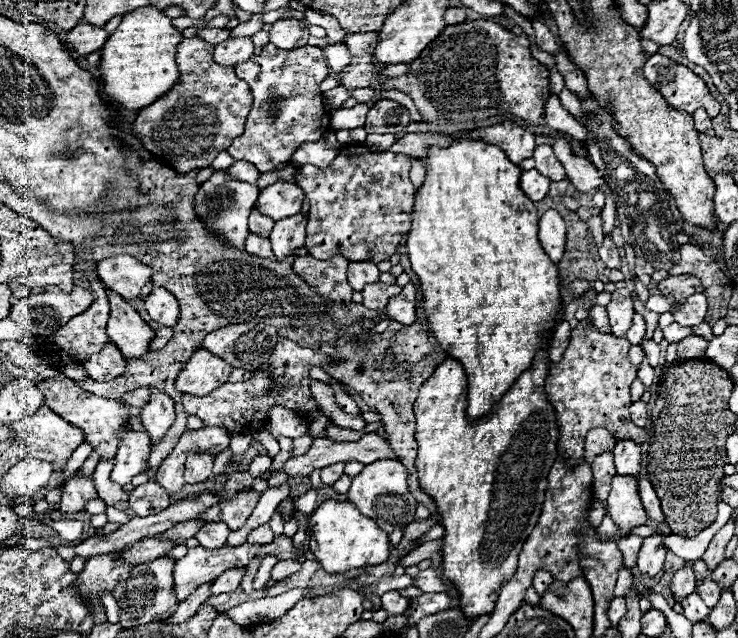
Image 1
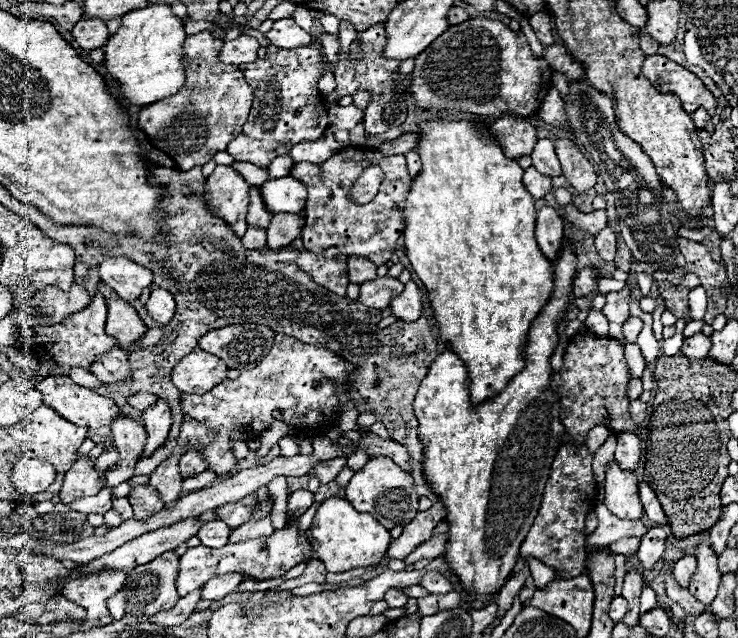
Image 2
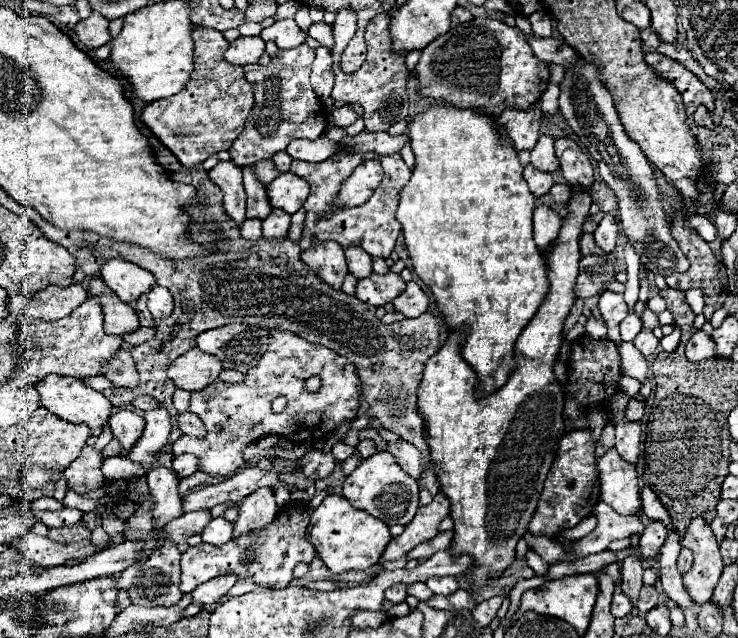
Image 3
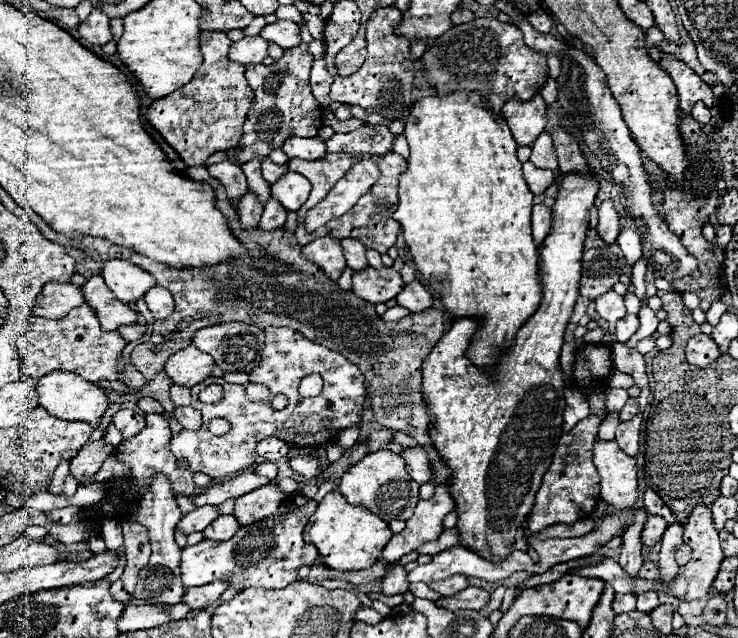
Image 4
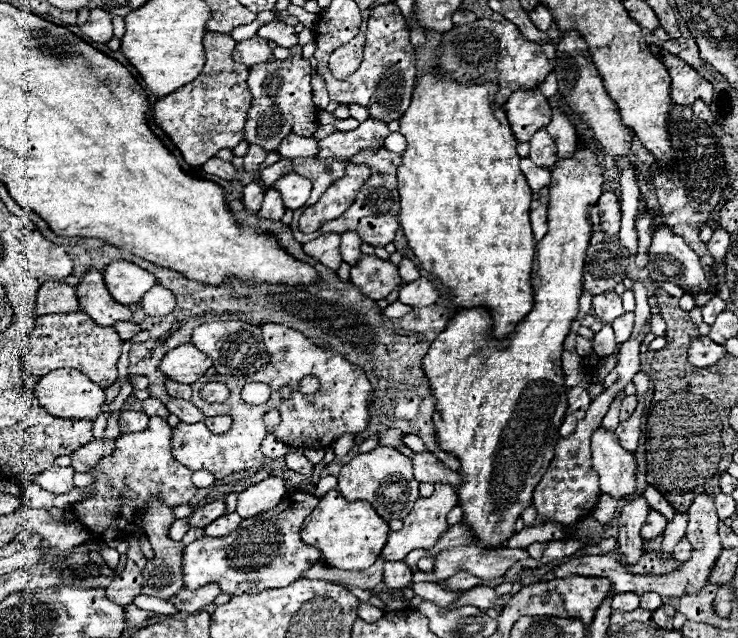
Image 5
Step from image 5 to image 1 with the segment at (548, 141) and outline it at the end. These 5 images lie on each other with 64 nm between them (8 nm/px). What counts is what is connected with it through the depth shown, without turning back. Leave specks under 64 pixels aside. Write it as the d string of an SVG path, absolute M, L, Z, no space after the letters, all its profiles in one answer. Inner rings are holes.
M540 144L540 146L536 146L532 158L536 160L536 170L542 172L544 176L548 176L550 180L558 182L558 180L564 178L564 168L562 168L562 164L556 160L556 156L554 156L550 144Z

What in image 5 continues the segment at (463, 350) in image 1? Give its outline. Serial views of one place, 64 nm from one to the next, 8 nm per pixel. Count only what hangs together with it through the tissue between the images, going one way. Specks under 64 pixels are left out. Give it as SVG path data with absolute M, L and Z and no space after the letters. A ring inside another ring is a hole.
M438 70L426 72L418 78L410 108L398 120L400 132L408 142L402 154L402 164L398 166L398 220L420 266L436 274L440 284L448 288L450 300L456 308L490 308L494 318L494 336L502 340L532 310L534 292L530 270L536 242L528 218L534 194L520 172L520 156L516 154L518 140L508 126L506 112L494 104L496 94L496 80L470 80L462 84Z

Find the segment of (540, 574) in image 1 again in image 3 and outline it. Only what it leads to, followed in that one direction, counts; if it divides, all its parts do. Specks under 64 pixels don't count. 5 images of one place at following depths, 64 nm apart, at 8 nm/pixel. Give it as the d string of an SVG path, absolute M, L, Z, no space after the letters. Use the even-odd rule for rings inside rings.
M528 550L528 552L526 552L526 558L528 558L530 568L532 568L536 574L546 574L546 572L548 572L548 566L542 562L542 558L540 558L534 550Z

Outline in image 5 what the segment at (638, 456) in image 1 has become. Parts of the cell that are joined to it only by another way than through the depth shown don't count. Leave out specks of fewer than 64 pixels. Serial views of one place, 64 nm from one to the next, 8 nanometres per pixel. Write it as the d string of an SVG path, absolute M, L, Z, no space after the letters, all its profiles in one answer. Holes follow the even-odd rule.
M634 412L626 422L620 422L616 428L616 436L628 452L636 452L638 436L640 436L640 416L636 416Z

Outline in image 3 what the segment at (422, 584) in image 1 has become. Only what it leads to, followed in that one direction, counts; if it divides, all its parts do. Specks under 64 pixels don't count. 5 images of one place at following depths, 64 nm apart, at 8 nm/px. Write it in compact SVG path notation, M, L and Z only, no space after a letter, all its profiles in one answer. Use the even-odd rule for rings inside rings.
M450 576L450 578L426 580L426 584L428 584L428 588L430 588L434 594L438 594L438 596L448 596L448 594L452 594L452 592L456 592L456 590L460 588L458 578L454 578L454 576Z

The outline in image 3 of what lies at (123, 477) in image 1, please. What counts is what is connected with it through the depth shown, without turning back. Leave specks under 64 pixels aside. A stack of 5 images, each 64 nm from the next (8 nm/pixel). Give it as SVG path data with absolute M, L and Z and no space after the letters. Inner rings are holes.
M120 410L118 414L112 414L108 422L110 422L112 434L122 444L122 452L128 452L132 444L136 444L138 436L142 436L142 430L144 430L144 418L140 418L130 410Z

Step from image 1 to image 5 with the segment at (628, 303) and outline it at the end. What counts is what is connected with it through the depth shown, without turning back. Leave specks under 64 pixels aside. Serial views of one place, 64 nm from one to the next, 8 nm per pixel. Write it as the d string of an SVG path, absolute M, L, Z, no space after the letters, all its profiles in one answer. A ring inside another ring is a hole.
M604 292L592 298L592 310L602 322L614 322L614 318L624 314L622 298L616 292Z

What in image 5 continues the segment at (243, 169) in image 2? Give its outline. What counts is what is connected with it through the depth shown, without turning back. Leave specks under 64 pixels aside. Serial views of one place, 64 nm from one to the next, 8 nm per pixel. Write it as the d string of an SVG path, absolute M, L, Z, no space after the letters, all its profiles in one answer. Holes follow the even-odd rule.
M282 158L282 160L274 162L272 166L268 166L268 168L264 170L262 176L260 176L260 180L262 180L266 186L272 186L276 180L280 180L282 176L286 176L286 174L290 174L290 172L292 172L292 160Z

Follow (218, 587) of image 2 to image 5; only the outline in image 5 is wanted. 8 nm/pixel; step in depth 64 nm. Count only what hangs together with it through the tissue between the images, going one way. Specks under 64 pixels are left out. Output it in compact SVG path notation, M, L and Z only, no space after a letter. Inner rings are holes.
M210 584L210 586L202 586L198 590L188 590L188 588L182 588L178 594L174 594L168 602L174 604L178 608L178 612L198 612L204 604L212 604L214 598L218 596L218 586L216 584Z

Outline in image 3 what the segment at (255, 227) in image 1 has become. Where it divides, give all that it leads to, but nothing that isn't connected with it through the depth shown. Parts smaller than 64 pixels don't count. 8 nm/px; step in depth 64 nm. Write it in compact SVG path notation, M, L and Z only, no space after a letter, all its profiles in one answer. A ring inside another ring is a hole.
M246 166L242 170L244 170L246 194L248 194L246 216L248 218L260 218L260 220L264 220L270 214L270 202L268 202L268 196L266 196L266 188L258 180L258 176L254 174L254 168L252 166Z

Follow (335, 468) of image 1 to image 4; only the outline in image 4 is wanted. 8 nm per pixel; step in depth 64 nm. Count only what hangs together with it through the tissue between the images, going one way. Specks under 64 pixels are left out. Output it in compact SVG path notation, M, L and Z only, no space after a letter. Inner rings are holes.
M294 456L294 458L290 458L288 460L288 464L290 464L290 468L294 470L294 472L298 472L298 474L302 474L302 476L306 476L306 478L316 478L322 470L318 468L318 460L314 460L312 456Z

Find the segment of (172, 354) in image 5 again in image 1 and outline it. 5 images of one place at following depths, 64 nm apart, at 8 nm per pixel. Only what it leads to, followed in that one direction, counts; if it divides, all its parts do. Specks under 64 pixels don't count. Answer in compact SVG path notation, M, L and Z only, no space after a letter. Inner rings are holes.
M198 348L184 364L182 372L178 372L174 386L184 394L206 396L206 392L222 386L232 370L234 368L226 360L210 354L204 348Z

